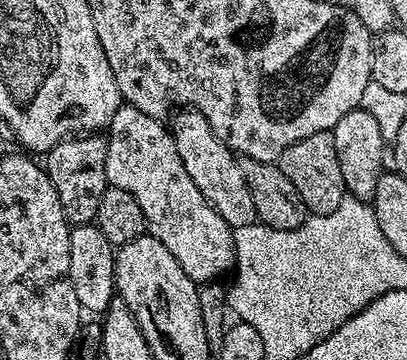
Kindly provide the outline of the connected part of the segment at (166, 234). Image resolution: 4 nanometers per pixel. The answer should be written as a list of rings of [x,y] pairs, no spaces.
[[[127,103],[121,104],[106,133],[106,179],[109,185],[122,191],[130,191],[130,195],[138,199],[138,207],[142,207],[144,212],[147,232],[157,237],[166,247],[166,251],[170,251],[170,255],[178,259],[182,271],[186,271],[186,275],[190,275],[192,281],[212,283],[236,264],[234,229],[226,223],[226,219],[222,219],[222,215],[218,215],[218,211],[204,198],[202,191],[198,191],[194,179],[190,179],[190,171],[186,171],[182,155],[178,153],[176,138],[170,132],[169,126],[167,129],[164,124],[163,120],[138,111],[138,107]]]

